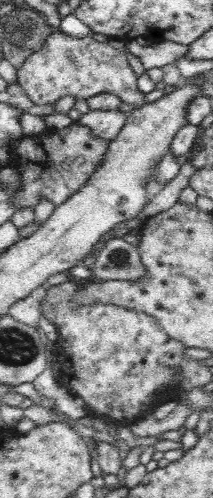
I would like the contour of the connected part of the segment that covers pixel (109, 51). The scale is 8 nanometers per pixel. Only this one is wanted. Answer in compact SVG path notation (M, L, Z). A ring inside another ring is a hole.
M55 30L47 36L41 50L33 52L16 70L18 82L29 99L39 106L56 103L65 96L79 101L109 92L133 109L139 109L148 103L138 88L138 77L127 61L126 51L114 48L108 42L98 42L93 37L75 38Z

